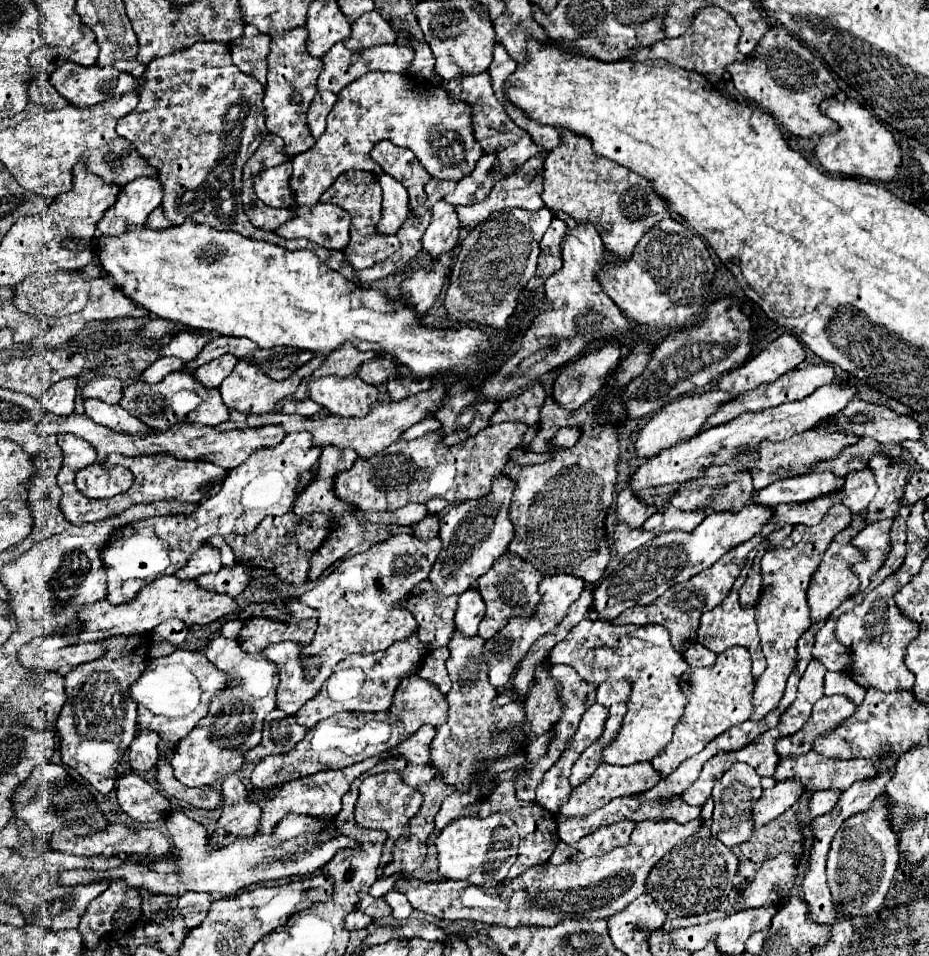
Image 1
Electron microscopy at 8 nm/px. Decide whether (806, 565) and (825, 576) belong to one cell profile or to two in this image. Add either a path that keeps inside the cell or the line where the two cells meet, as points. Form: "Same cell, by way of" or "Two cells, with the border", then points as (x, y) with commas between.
Two cells, with the border (811, 613), (806, 593), (812, 580), (812, 575), (818, 570), (822, 557), (824, 557), (824, 553), (826, 553), (835, 536)

